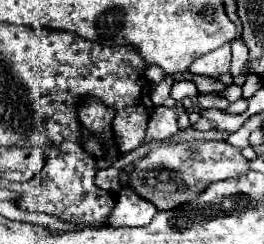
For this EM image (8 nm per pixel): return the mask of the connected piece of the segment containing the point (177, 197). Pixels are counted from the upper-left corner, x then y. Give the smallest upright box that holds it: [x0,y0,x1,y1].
[131,140,247,210]

